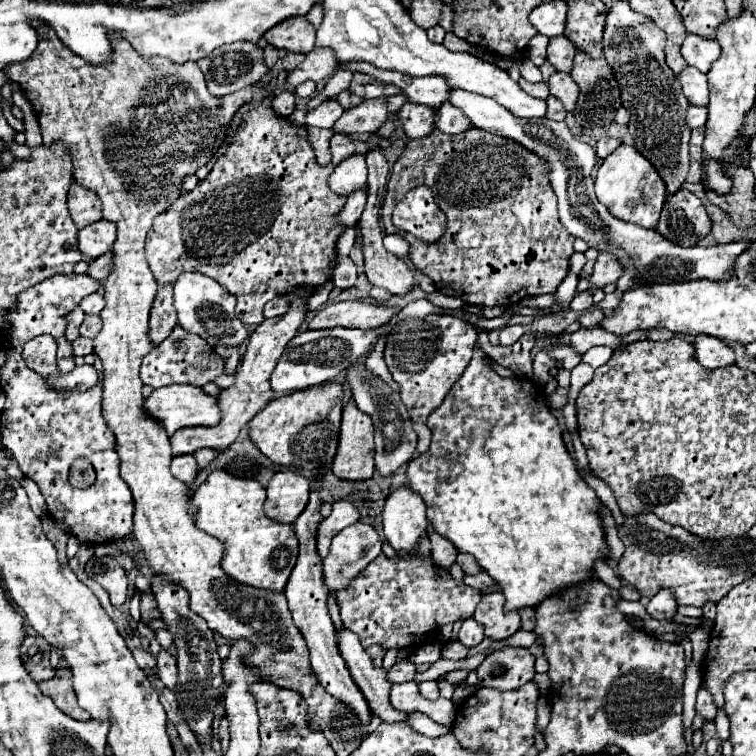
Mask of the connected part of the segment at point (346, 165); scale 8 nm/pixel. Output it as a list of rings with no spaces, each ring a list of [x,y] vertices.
[[[351,155],[341,161],[333,173],[329,175],[329,189],[339,195],[349,195],[355,187],[363,187],[367,183],[367,165],[365,155]]]

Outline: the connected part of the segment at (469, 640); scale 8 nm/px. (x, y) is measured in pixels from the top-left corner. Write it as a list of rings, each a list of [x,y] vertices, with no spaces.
[[[471,617],[471,619],[465,619],[463,625],[461,625],[461,631],[459,631],[459,641],[465,645],[465,647],[475,647],[483,641],[483,627],[479,627],[479,623]]]

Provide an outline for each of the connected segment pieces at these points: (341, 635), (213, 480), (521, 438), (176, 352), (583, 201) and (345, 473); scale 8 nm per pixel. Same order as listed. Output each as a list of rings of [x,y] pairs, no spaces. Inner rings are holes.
[[[341,627],[337,631],[337,647],[347,663],[347,669],[351,671],[355,685],[365,697],[371,715],[379,717],[383,723],[407,723],[407,713],[397,711],[389,703],[391,683],[387,683],[387,671],[373,667],[373,661],[369,653],[361,647],[359,637],[353,631]]]
[[[213,471],[209,479],[193,493],[191,503],[199,507],[197,527],[225,545],[225,557],[221,567],[239,583],[283,591],[287,579],[295,567],[299,545],[293,525],[273,521],[265,515],[265,487],[255,479],[239,479],[227,471]]]
[[[477,343],[467,371],[451,387],[443,405],[429,415],[427,427],[433,431],[433,441],[425,455],[409,463],[409,487],[423,497],[427,519],[435,531],[447,537],[461,553],[473,555],[481,569],[501,585],[507,607],[535,609],[563,587],[595,579],[595,561],[609,559],[599,515],[603,505],[579,475],[563,443],[561,427],[535,383],[519,377],[499,377],[487,363],[487,353]]]
[[[177,325],[171,331],[171,335],[143,359],[141,381],[145,385],[151,385],[153,389],[175,385],[175,383],[203,387],[205,383],[219,377],[223,373],[223,369],[225,369],[223,359],[215,353],[215,349],[207,341],[203,341],[199,335],[189,333]]]
[[[453,89],[449,101],[459,107],[475,127],[485,129],[493,135],[511,139],[523,145],[527,151],[535,153],[537,157],[545,159],[549,167],[549,183],[559,199],[559,219],[565,229],[589,243],[589,247],[599,249],[601,253],[611,253],[619,257],[625,271],[617,281],[617,289],[621,293],[657,285],[657,283],[681,283],[681,281],[695,281],[695,279],[709,279],[709,281],[727,281],[733,275],[735,259],[747,249],[747,243],[729,243],[729,245],[715,245],[715,247],[679,247],[663,239],[655,229],[643,229],[639,225],[621,221],[609,213],[609,209],[597,201],[591,169],[597,163],[595,149],[575,137],[565,123],[557,123],[551,119],[521,119],[511,115],[503,105],[495,103],[495,99],[487,99],[477,93],[467,93],[461,89]]]
[[[349,401],[349,405],[343,407],[343,421],[339,429],[339,447],[331,465],[331,471],[339,479],[347,481],[365,481],[373,477],[373,423],[369,415],[363,415],[357,407],[355,401]]]

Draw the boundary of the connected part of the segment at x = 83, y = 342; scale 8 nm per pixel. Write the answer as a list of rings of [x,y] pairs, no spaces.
[[[79,337],[79,339],[75,339],[71,345],[73,345],[73,353],[75,353],[75,355],[85,357],[85,355],[91,355],[91,353],[93,353],[93,341],[87,339],[87,337]]]

